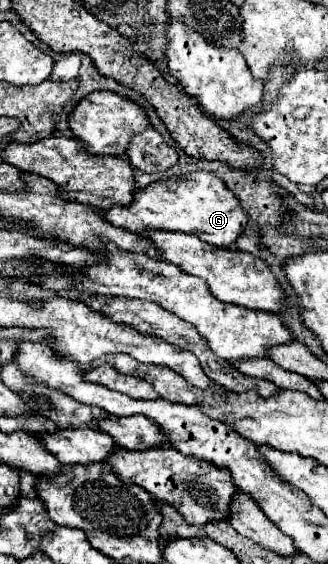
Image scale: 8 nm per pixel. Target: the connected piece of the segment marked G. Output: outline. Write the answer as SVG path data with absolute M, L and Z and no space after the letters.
M209 171L189 173L185 177L157 181L145 189L137 191L133 205L129 209L109 209L103 213L105 219L121 229L131 233L141 233L147 229L159 231L181 231L193 233L201 241L217 245L217 247L231 247L237 237L241 237L249 217L241 207L241 201L229 191L229 187Z

